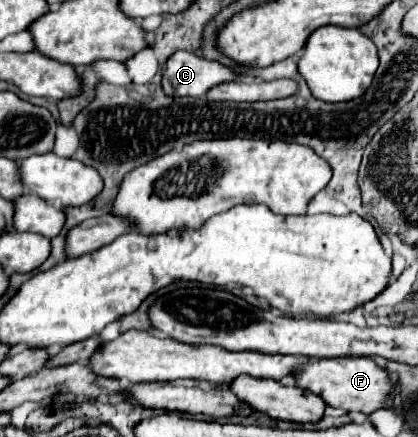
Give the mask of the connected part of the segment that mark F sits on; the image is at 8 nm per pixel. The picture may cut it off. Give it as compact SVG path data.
M325 358L325 360L317 360L311 366L307 366L307 370L303 370L303 374L299 374L297 386L315 392L317 396L321 396L331 408L343 408L345 412L363 412L365 416L373 414L375 410L383 410L383 408L391 408L389 404L389 396L395 390L395 386L399 384L397 380L393 380L385 366L377 364L371 358Z

